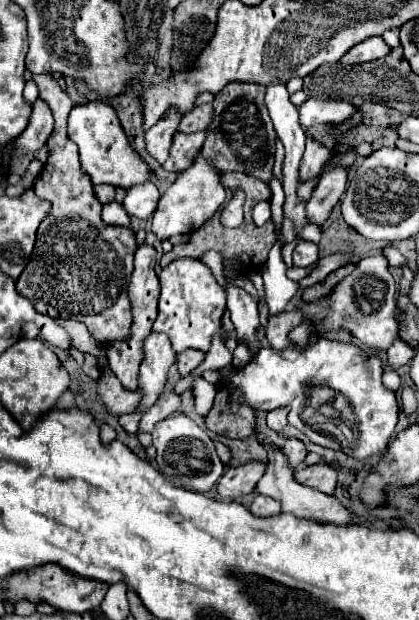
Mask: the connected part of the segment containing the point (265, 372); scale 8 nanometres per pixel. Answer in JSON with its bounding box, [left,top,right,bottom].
[221,320,399,460]

